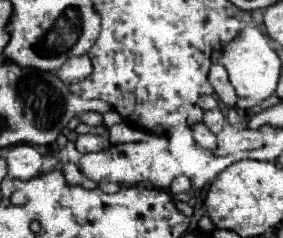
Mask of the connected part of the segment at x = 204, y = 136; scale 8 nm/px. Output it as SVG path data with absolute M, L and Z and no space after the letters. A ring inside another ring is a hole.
M197 124L197 126L193 128L193 138L195 138L195 142L197 142L201 148L205 148L205 150L209 150L209 152L215 152L215 150L217 150L217 138L215 138L215 134L213 134L205 124Z

